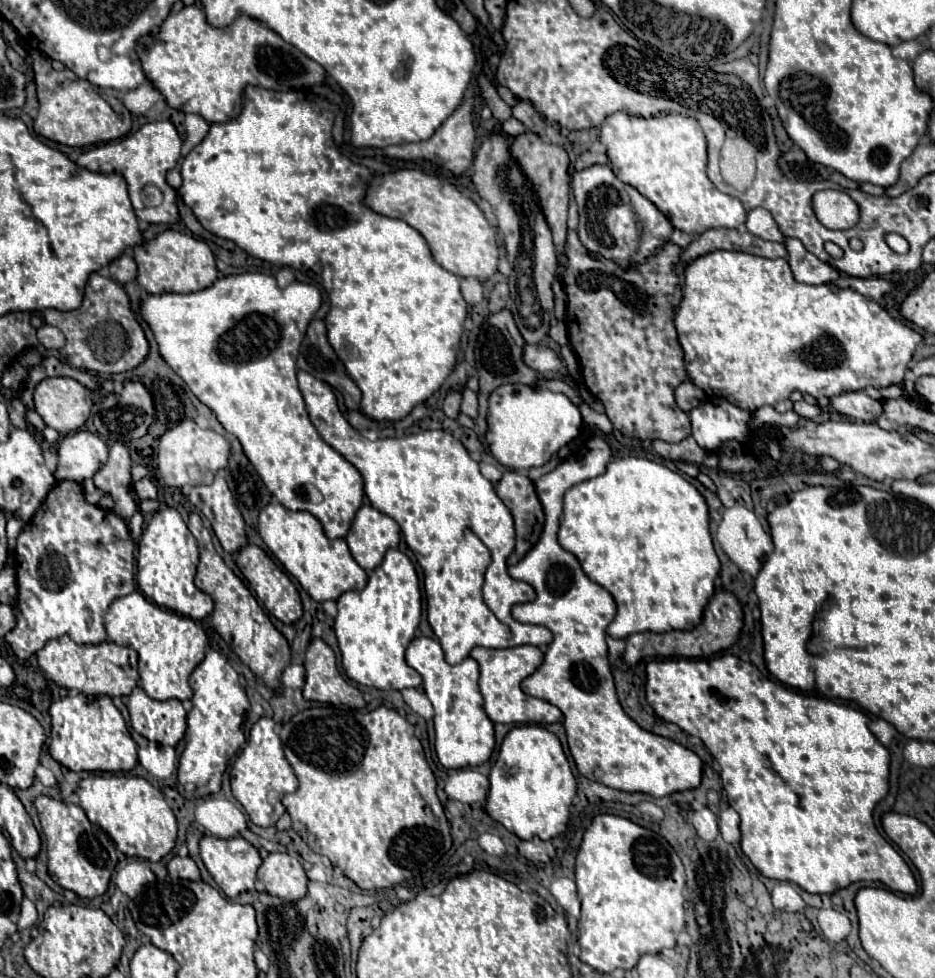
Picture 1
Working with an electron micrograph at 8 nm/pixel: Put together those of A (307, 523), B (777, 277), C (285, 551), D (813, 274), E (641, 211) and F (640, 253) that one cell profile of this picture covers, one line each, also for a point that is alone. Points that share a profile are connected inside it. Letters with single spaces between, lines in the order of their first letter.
A C
B
D
E F

